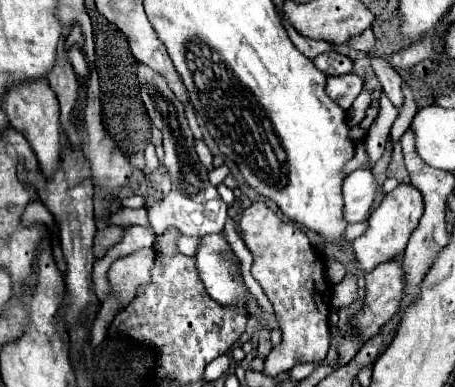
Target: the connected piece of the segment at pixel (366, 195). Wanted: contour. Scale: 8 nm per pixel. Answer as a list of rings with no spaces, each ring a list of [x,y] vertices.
[[[355,170],[343,182],[343,216],[349,224],[363,222],[371,208],[377,184],[371,170]]]

